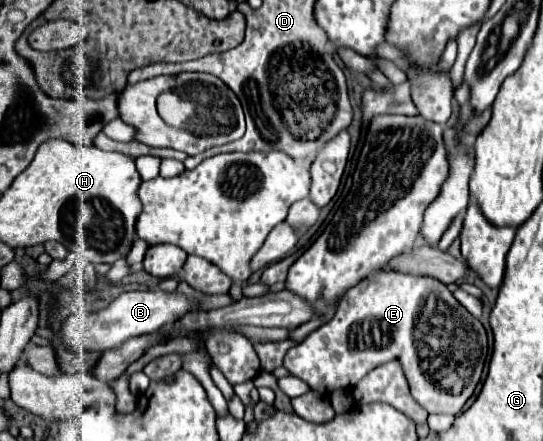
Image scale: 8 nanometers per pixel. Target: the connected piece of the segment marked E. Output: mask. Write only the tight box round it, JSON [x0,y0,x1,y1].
[284,271,488,415]

